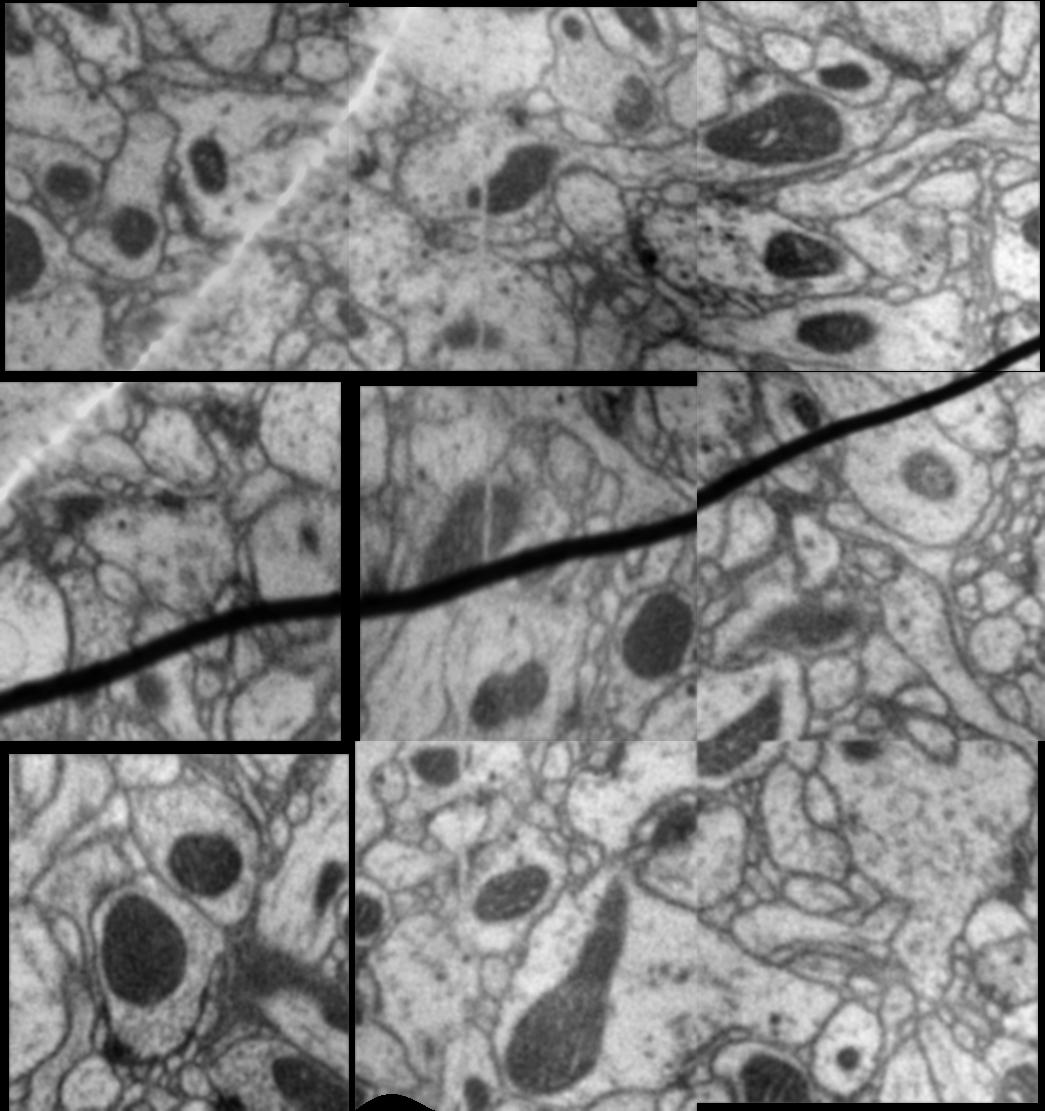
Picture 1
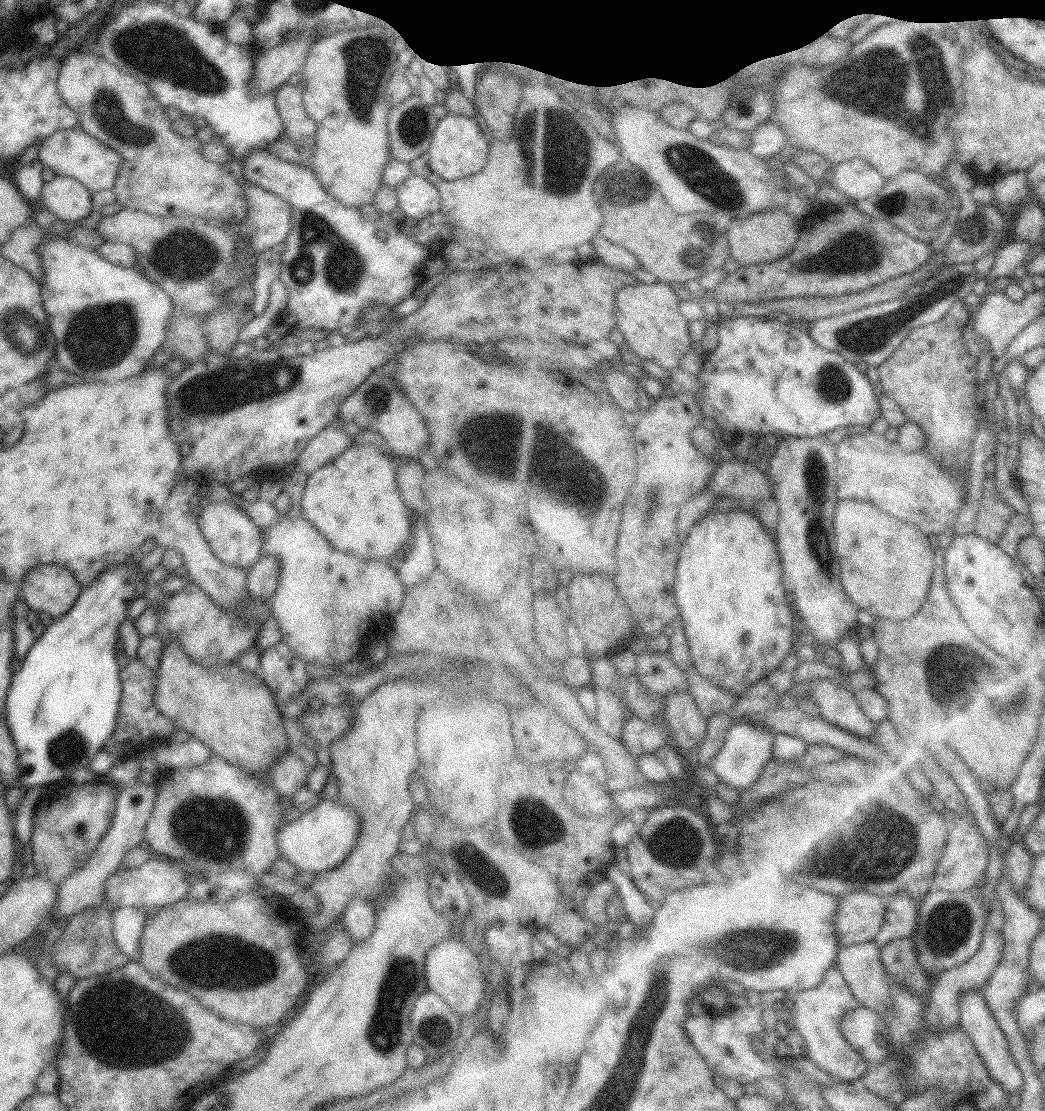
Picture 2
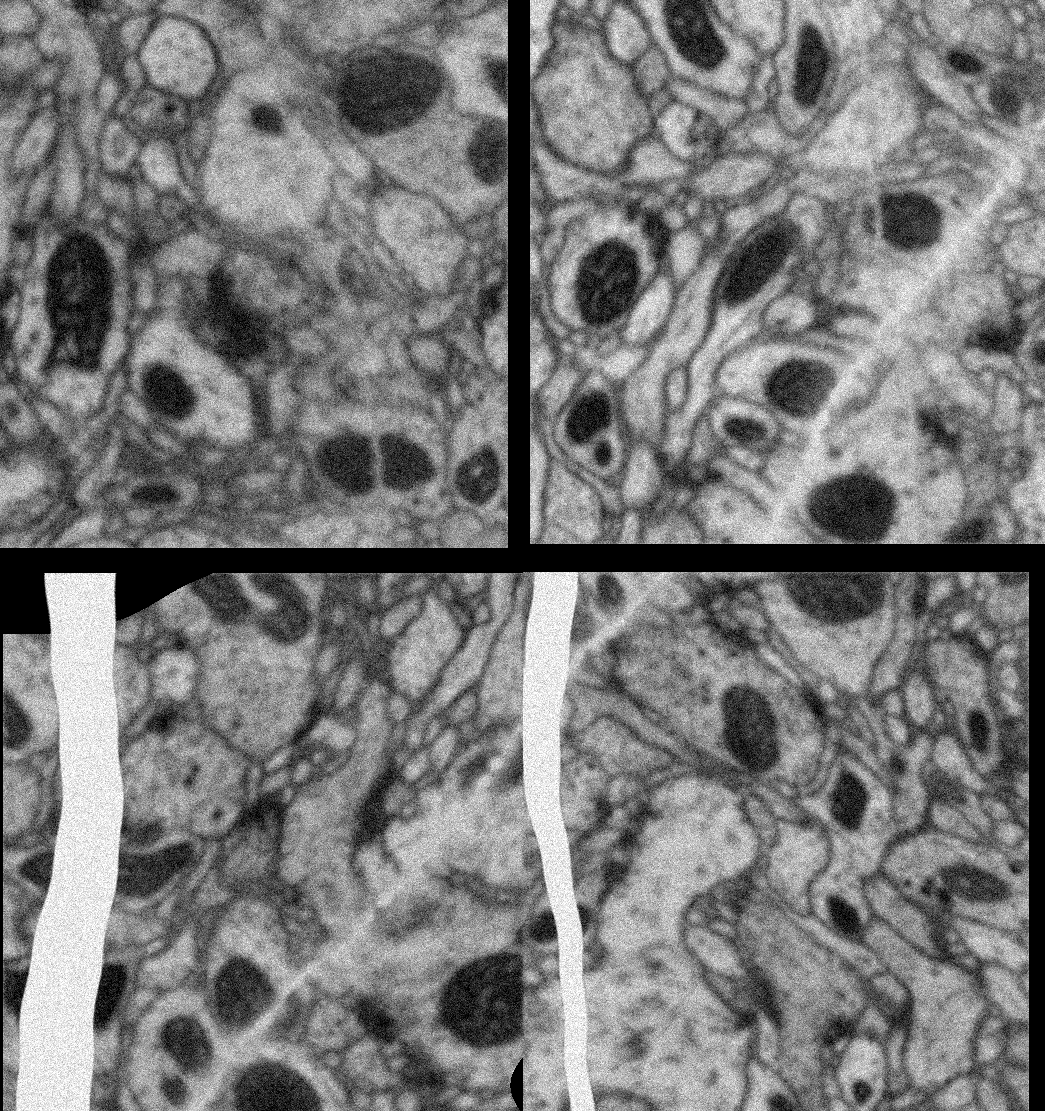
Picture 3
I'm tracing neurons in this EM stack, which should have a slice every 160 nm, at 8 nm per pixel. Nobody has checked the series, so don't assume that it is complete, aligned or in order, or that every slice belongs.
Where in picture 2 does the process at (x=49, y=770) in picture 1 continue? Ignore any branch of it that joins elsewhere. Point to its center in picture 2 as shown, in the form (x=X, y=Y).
(x=24, y=907)

